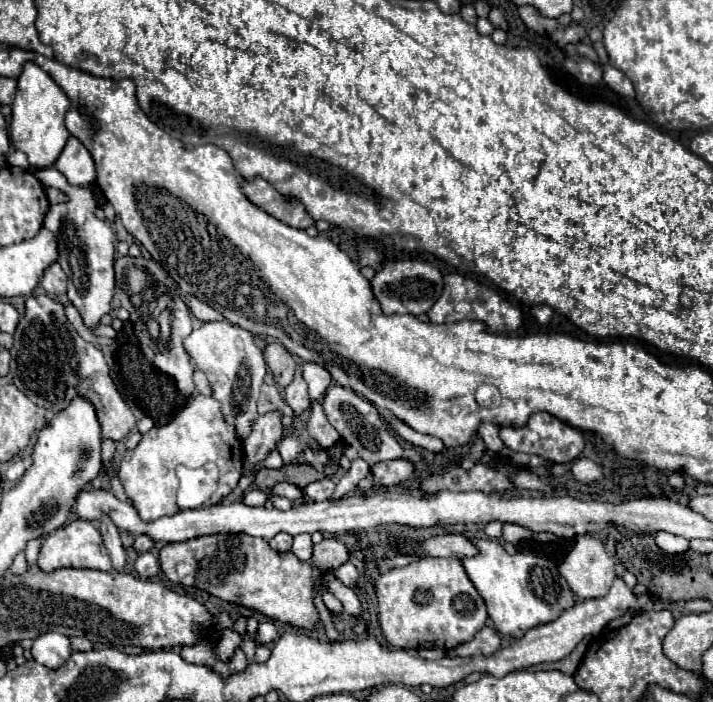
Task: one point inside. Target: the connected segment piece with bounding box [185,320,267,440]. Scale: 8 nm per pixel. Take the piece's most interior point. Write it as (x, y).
(228, 354)

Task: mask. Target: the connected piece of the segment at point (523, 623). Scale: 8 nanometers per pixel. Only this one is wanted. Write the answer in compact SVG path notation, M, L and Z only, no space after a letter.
M469 538L477 546L473 558L463 558L461 564L487 604L487 612L495 622L495 628L505 634L519 638L519 630L529 630L539 624L547 624L571 606L575 606L575 596L569 584L557 570L557 564L543 560L535 554L507 554L507 550L489 538Z

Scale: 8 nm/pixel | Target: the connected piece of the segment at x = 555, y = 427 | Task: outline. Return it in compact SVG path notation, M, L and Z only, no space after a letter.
M547 412L533 414L529 418L527 426L523 426L523 428L507 428L505 426L505 428L499 430L499 436L501 436L503 444L507 448L511 448L511 450L537 454L537 456L543 456L543 458L547 458L551 462L571 462L571 460L575 460L581 454L581 450L585 446L583 434L579 430L571 428L569 424L561 422L559 418L555 418L555 416L547 414Z

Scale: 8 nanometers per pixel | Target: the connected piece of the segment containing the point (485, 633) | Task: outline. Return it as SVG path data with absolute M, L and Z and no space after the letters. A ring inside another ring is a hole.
M483 628L481 632L477 632L477 636L461 646L455 648L459 656L489 656L495 654L497 650L501 650L501 634L495 628Z

